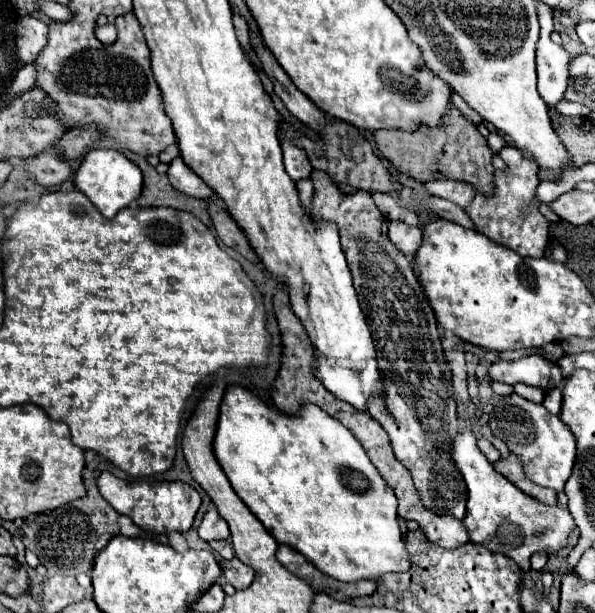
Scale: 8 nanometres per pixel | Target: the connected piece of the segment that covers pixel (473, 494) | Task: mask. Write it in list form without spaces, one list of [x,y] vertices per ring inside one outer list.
[[[463,428],[453,438],[451,460],[467,484],[467,514],[463,518],[463,524],[469,532],[471,542],[485,546],[491,552],[505,554],[523,570],[529,570],[529,558],[533,552],[551,552],[567,544],[567,538],[575,528],[571,512],[559,504],[545,506],[517,490],[517,486],[509,484],[509,480],[495,472],[491,462],[477,448],[473,430]]]

